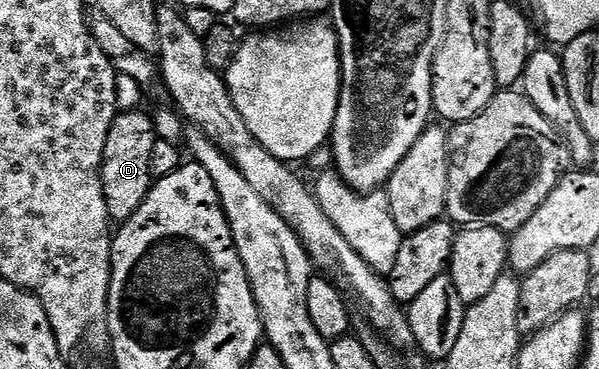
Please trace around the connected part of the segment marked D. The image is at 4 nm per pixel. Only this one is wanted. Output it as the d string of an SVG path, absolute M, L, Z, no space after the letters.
M118 111L107 134L107 146L103 146L101 184L105 188L103 198L107 202L109 218L113 222L131 219L135 210L143 206L150 188L155 183L151 170L151 150L155 150L157 131L153 125L152 115L148 111L143 111Z

